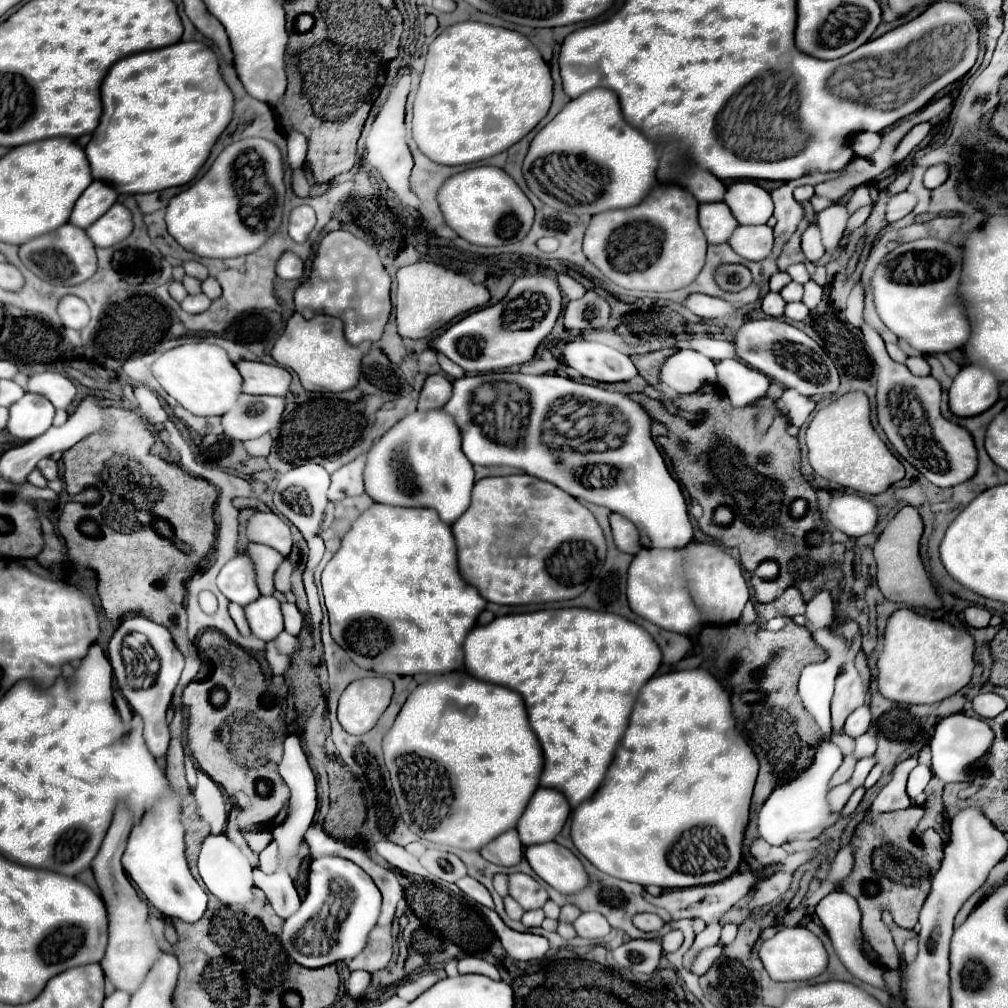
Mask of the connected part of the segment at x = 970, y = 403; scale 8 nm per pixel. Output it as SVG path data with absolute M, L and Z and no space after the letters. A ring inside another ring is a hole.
M965 365L949 389L949 407L957 417L971 417L987 411L999 401L999 379L987 367Z

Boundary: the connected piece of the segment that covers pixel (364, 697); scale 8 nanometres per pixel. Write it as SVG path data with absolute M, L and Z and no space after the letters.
M385 677L353 681L339 699L339 723L351 735L363 735L375 727L393 697L393 683Z

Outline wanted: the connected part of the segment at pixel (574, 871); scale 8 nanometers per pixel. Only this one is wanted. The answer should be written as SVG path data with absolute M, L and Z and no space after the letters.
M555 841L525 847L525 859L545 883L563 895L579 893L589 885L583 863L567 847Z

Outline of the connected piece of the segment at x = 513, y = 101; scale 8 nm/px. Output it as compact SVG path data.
M469 21L449 27L437 35L429 49L429 59L425 61L425 71L421 75L413 105L413 139L431 161L441 165L475 163L507 151L547 115L553 99L553 79L549 65L541 57L539 49L523 33L477 21L471 23L471 31L467 27Z

